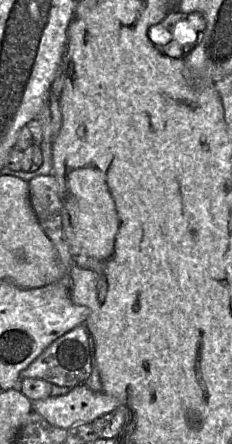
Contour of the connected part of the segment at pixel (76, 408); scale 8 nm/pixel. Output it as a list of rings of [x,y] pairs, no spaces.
[[[85,384],[72,387],[66,395],[32,401],[33,411],[60,428],[92,423],[119,406],[116,398],[102,391],[92,391]]]

